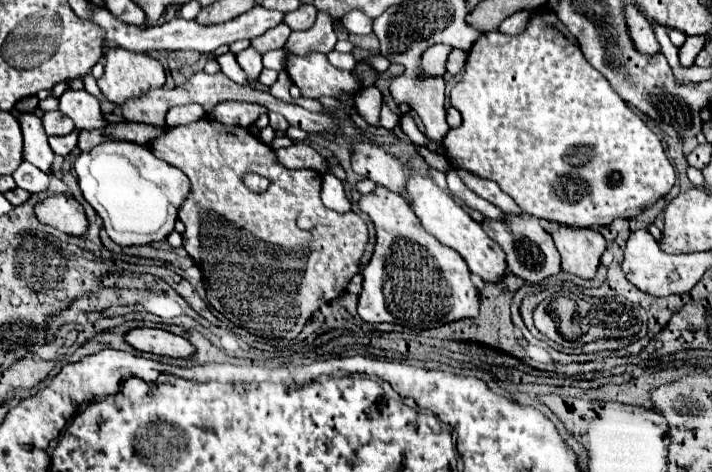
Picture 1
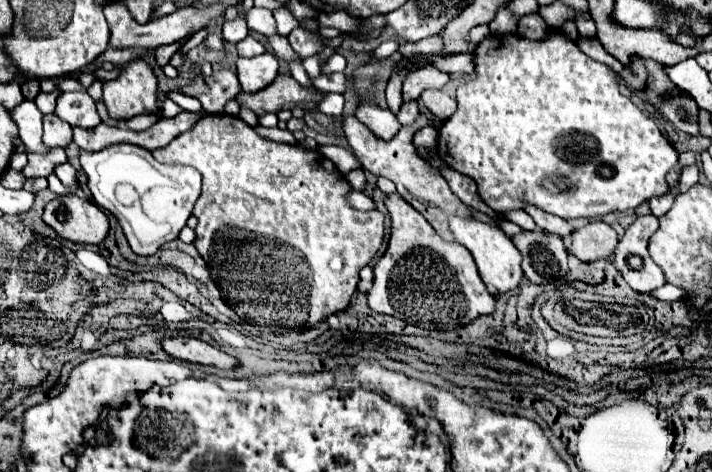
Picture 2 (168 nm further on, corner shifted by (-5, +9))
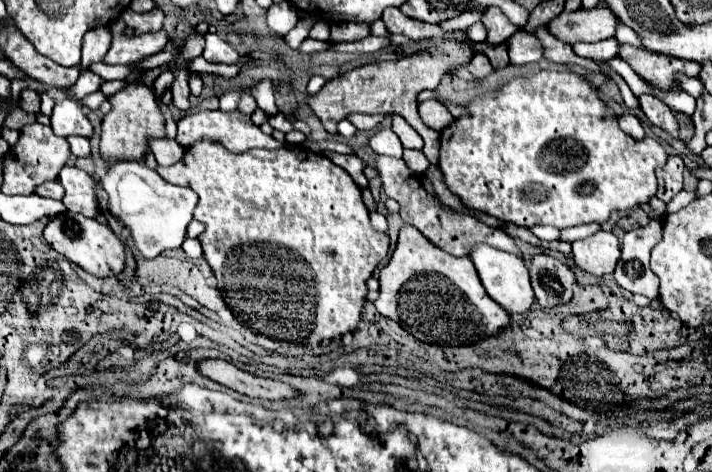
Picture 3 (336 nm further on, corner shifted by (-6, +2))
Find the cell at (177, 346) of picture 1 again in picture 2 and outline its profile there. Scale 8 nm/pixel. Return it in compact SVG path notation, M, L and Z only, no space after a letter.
M190 336L166 338L162 342L162 346L172 358L178 358L184 362L216 366L220 370L232 370L232 368L240 366L240 362L234 356L230 356L224 350L218 350L218 348L198 340L198 338L190 338Z

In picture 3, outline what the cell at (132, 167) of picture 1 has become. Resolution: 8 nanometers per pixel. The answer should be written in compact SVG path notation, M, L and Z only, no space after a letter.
M113 161L99 183L107 193L107 211L131 231L133 243L145 259L155 259L167 249L181 247L195 205L199 203L199 197L191 187L167 183L159 173L151 171L145 161Z

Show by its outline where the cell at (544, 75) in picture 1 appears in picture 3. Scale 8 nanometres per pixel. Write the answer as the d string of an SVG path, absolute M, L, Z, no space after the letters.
M539 69L535 73L519 73L511 79L507 79L499 89L489 91L481 97L475 97L465 105L469 109L469 115L455 119L449 127L441 131L441 157L439 157L439 169L445 177L447 187L457 193L463 203L471 209L485 211L487 215L493 215L505 223L515 223L523 227L533 227L533 225L553 225L557 229L565 227L575 227L583 223L605 223L613 211L631 211L643 203L649 203L651 197L657 195L657 177L655 171L657 167L665 167L669 153L665 151L665 145L659 143L653 137L645 139L633 139L619 127L619 117L615 109L603 101L597 95L597 89L591 83L589 75L579 75L573 71L549 71L549 69Z

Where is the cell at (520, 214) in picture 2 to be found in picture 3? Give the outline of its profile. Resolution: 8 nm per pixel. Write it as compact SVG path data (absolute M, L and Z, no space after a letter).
M535 225L535 227L531 227L531 233L535 237L539 237L541 241L555 241L559 237L559 229L555 229L555 227L539 227L539 225Z

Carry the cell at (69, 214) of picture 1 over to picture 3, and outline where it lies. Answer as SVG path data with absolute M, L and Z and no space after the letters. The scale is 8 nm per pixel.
M61 213L57 217L53 217L47 227L45 227L45 241L61 255L65 255L69 261L73 261L75 265L83 267L85 271L97 275L97 277L111 277L123 271L125 267L125 247L123 243L117 239L117 235L109 229L109 225L93 219L93 217L85 217L79 213Z

